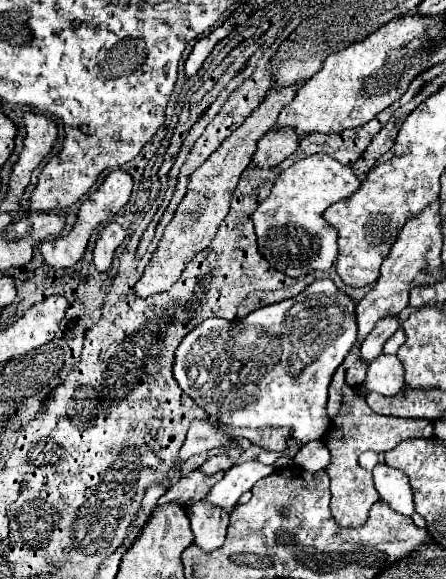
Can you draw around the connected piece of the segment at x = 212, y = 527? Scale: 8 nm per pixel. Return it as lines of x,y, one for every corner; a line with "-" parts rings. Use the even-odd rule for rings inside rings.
204,500
192,504
186,508
186,512
194,532
194,544
206,552
212,552
224,544
230,512
224,512
222,508
216,508

